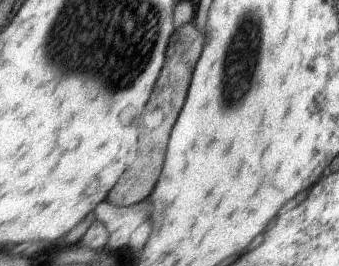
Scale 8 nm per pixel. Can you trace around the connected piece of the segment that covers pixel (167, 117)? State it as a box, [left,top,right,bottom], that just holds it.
[106,23,206,206]

